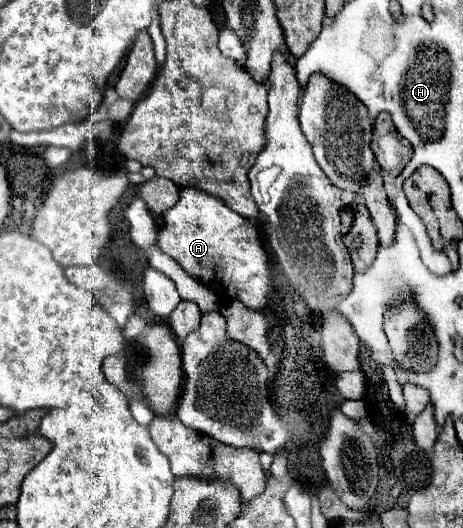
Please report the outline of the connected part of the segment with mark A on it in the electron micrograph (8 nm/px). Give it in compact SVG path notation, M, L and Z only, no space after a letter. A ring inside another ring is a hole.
M182 188L178 202L162 214L156 246L174 258L192 278L212 288L222 304L242 300L262 312L272 294L272 264L258 238L256 226L238 216L224 200L196 188Z

